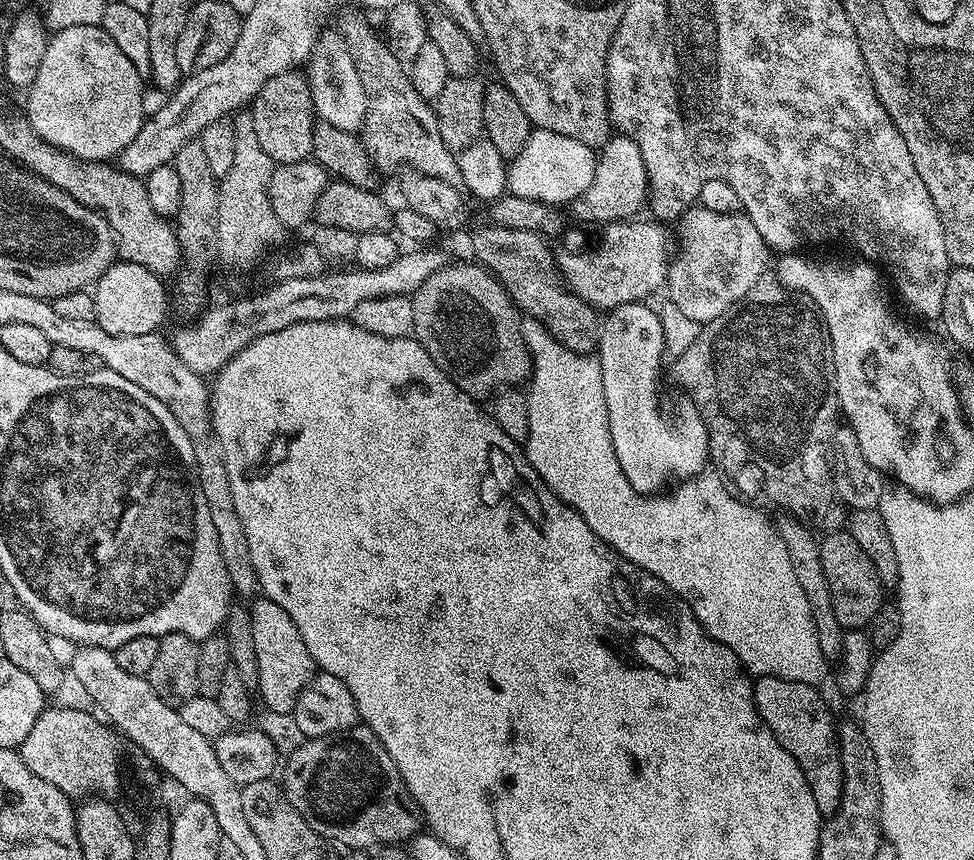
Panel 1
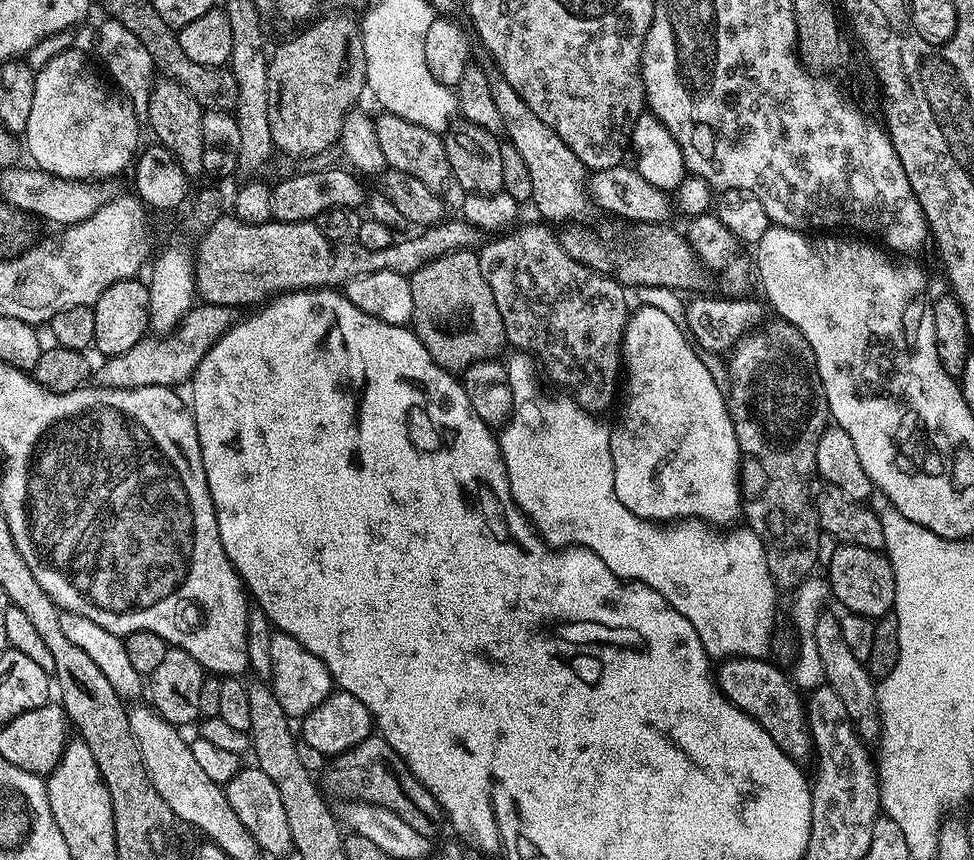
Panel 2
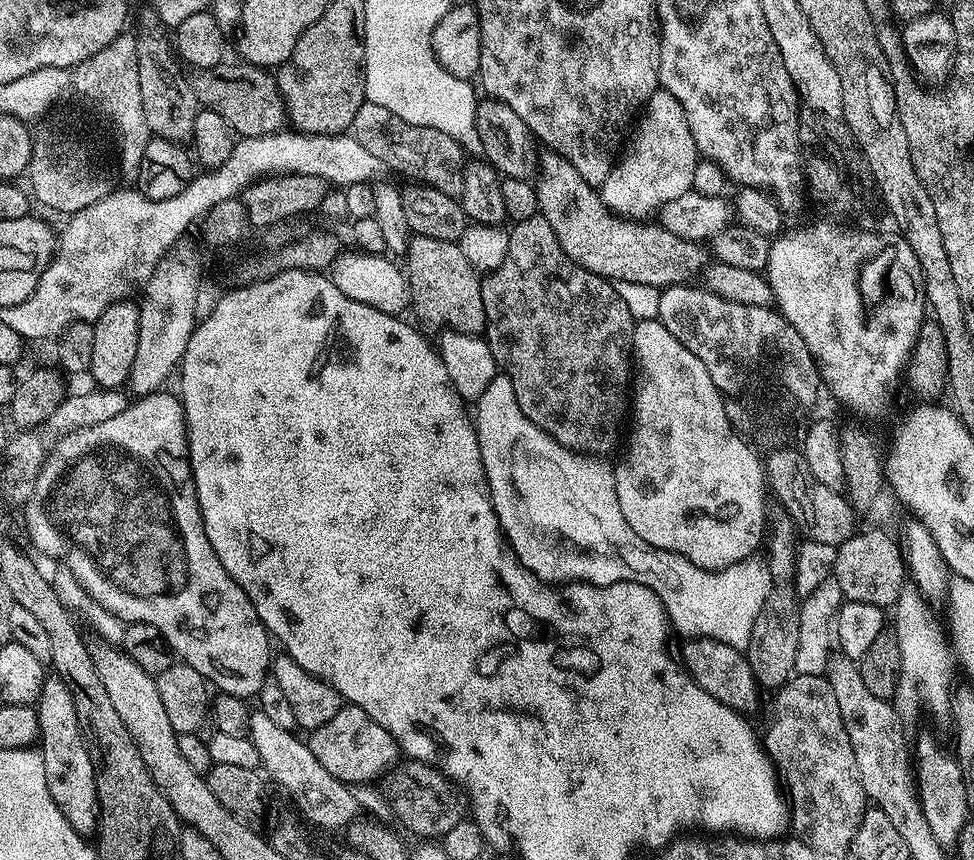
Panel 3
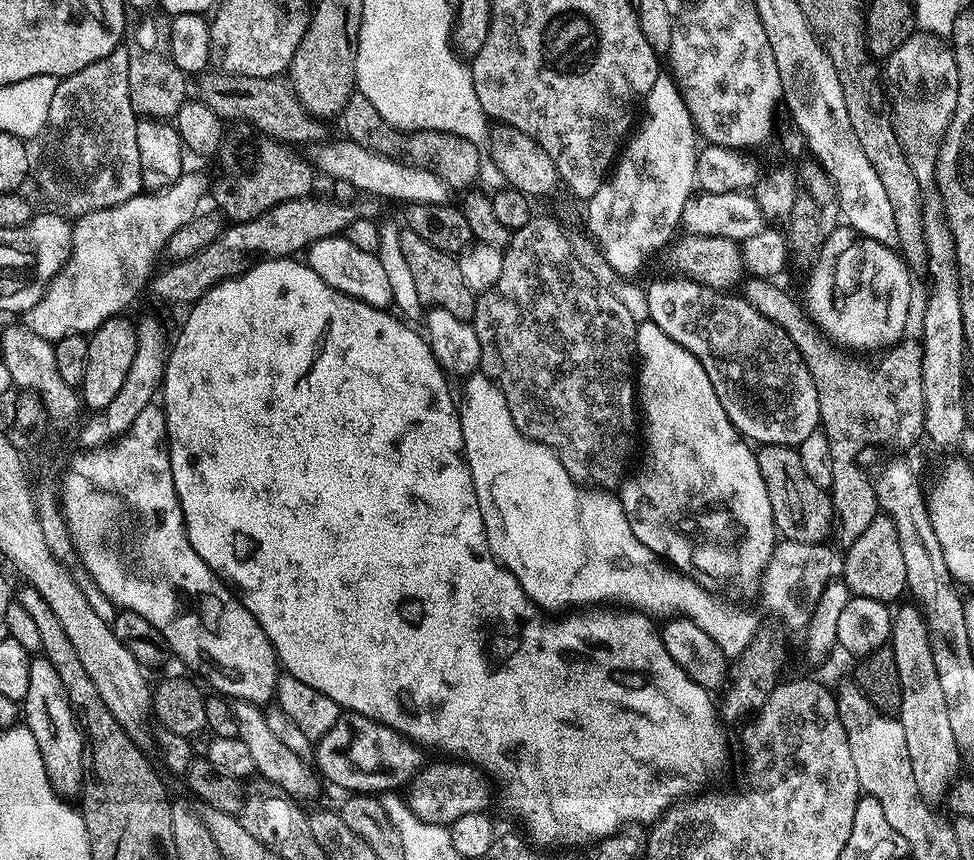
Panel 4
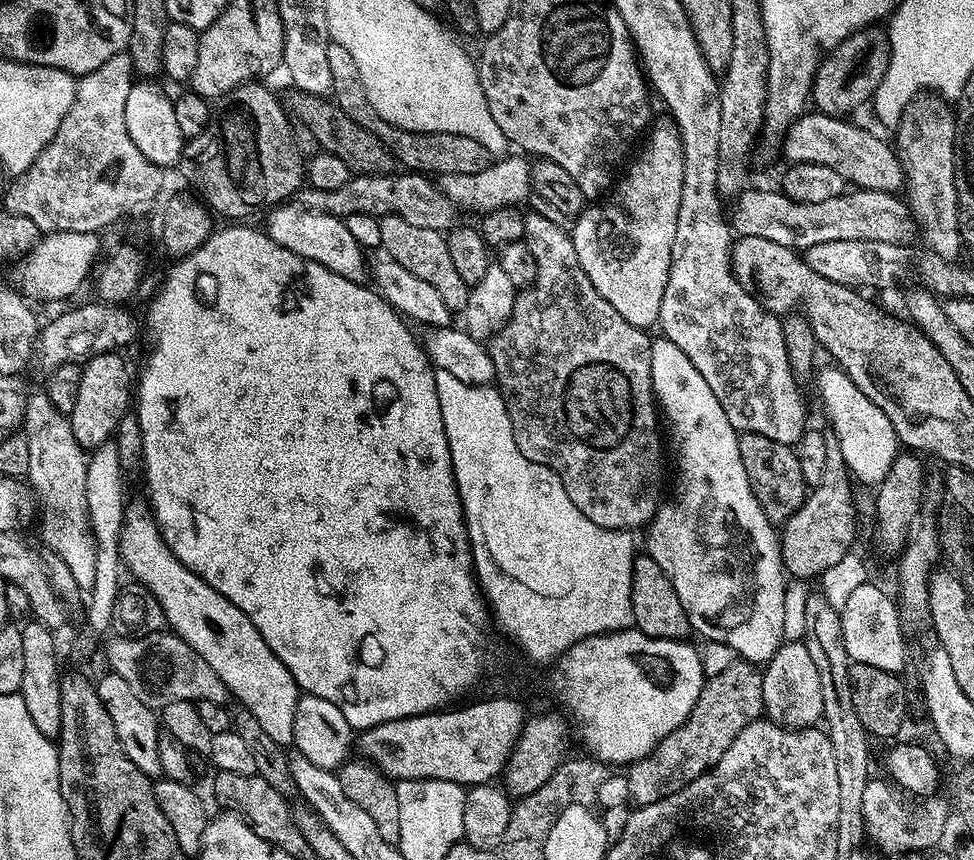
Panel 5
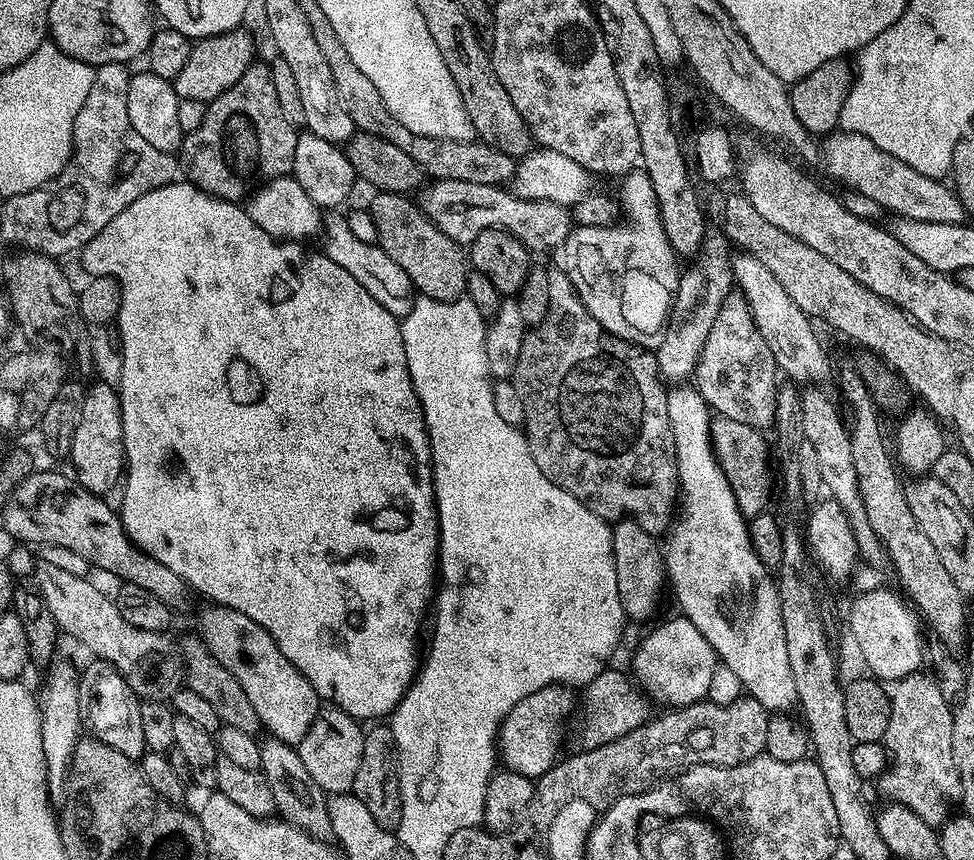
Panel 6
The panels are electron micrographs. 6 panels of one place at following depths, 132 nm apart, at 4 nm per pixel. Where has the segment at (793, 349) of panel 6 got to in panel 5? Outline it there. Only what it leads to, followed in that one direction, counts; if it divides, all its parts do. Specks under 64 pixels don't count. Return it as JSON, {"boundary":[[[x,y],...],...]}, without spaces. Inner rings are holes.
{"boundary":[[[829,366],[815,373],[816,392],[820,395],[819,407],[827,416],[831,435],[838,438],[838,446],[842,450],[842,458],[849,473],[857,481],[878,486],[890,474],[890,466],[894,458],[902,451],[900,440],[896,437],[894,426],[890,426],[890,418],[850,382],[843,368]]]}

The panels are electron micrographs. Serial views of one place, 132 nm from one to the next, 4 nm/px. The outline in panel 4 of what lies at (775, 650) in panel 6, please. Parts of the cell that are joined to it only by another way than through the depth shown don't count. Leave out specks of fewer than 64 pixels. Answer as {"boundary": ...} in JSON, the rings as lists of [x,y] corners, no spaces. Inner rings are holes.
{"boundary":[[[644,318],[637,323],[636,354],[639,360],[638,404],[642,409],[643,423],[644,420],[648,423],[648,457],[645,458],[644,465],[636,473],[633,471],[618,489],[618,499],[628,516],[630,530],[634,530],[638,542],[642,542],[642,546],[646,546],[655,556],[663,558],[671,567],[693,578],[703,578],[705,581],[717,580],[720,584],[752,584],[754,582],[756,584],[763,577],[767,563],[770,562],[772,551],[778,543],[778,533],[774,514],[770,510],[770,494],[766,494],[766,482],[762,482],[762,470],[758,470],[753,445],[737,432],[736,427],[730,422],[726,410],[722,410],[722,402],[718,398],[718,394],[714,394],[714,386],[710,382],[706,370],[702,370],[702,362],[698,362],[698,358],[694,358],[694,354],[690,354],[690,350],[678,346],[678,342],[674,342],[674,338],[670,338],[664,333],[653,320]],[[672,516],[700,516],[700,528],[698,525],[684,520],[680,524],[680,536],[672,536],[672,527],[676,524],[676,520]]]}

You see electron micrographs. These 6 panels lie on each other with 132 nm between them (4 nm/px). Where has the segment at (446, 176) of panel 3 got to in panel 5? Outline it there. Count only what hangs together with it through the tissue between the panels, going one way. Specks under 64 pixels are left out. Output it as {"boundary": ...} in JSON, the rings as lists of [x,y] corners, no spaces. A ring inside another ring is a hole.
{"boundary":[[[329,43],[326,55],[330,62],[331,99],[336,107],[341,108],[347,116],[354,118],[358,126],[366,126],[370,134],[374,134],[392,151],[397,161],[404,163],[405,169],[439,178],[446,174],[478,174],[493,163],[493,156],[482,146],[482,142],[474,142],[474,138],[466,138],[462,134],[446,134],[445,132],[411,132],[402,130],[382,117],[376,115],[374,106],[366,98],[366,86],[362,86],[362,78],[358,74],[358,66],[354,57],[346,51],[346,46]]]}

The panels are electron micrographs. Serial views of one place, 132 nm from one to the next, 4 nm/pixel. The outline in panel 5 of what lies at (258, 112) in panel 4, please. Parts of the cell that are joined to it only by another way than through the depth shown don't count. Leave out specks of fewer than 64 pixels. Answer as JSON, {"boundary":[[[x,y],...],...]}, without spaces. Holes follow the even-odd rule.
{"boundary":[[[289,91],[286,98],[286,108],[291,119],[296,124],[304,124],[310,131],[314,132],[314,138],[320,143],[321,149],[346,162],[352,174],[357,176],[386,176],[393,171],[394,157],[392,151],[381,142],[366,126],[358,126],[354,118],[350,118],[336,107],[331,99],[311,96],[305,92]]]}

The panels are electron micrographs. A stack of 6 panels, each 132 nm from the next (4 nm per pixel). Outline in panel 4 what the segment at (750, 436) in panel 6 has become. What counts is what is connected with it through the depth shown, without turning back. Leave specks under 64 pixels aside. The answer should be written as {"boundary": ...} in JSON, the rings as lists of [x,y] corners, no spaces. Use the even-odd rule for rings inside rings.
{"boundary":[[[766,444],[755,449],[758,470],[762,470],[762,482],[766,482],[766,494],[770,494],[770,510],[774,514],[776,531],[783,539],[794,542],[819,544],[831,531],[834,524],[832,497],[825,489],[810,482],[806,469],[802,467],[802,458],[795,447],[786,444]]]}

